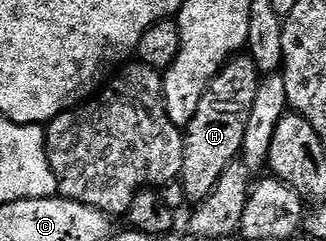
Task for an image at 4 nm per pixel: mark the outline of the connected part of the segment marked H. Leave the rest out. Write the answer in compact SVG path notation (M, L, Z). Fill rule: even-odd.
M249 55L231 57L208 83L206 93L196 107L196 115L192 115L190 122L184 126L180 180L187 202L204 200L212 187L216 187L226 166L241 154L248 115L259 84L259 66Z

